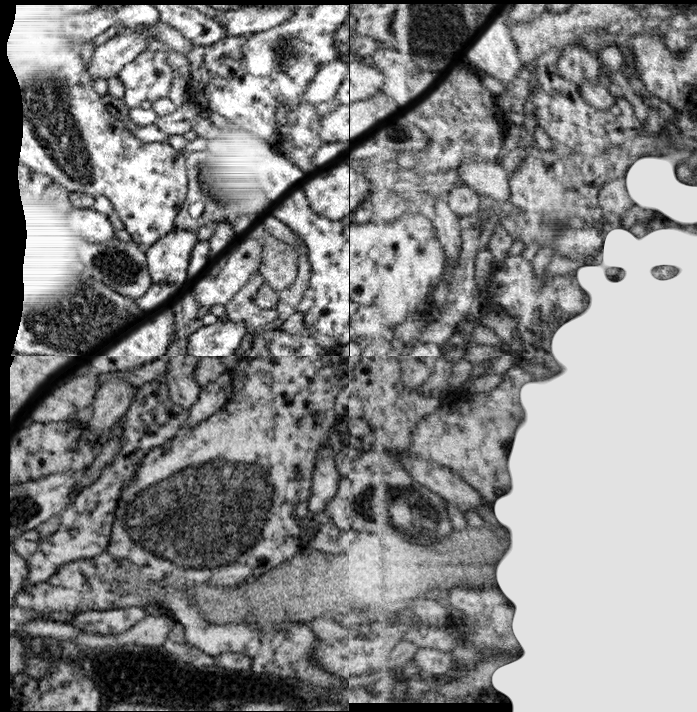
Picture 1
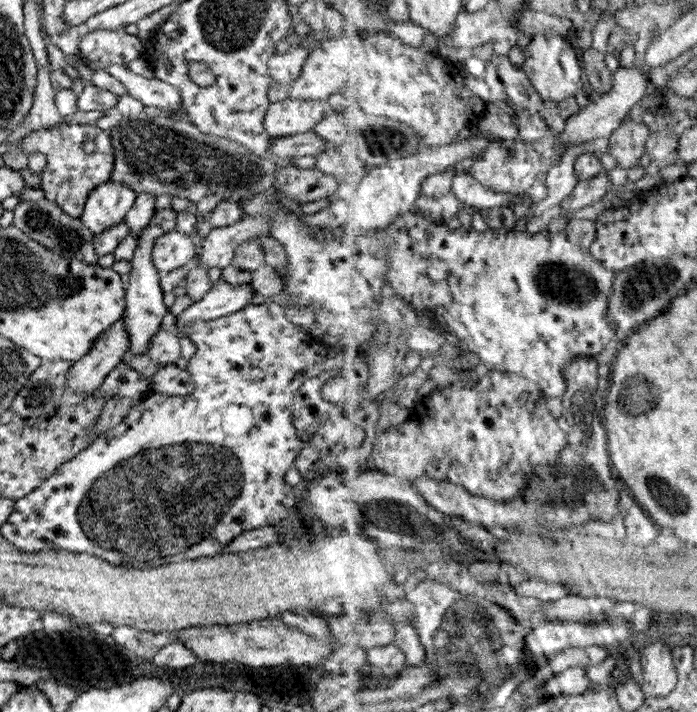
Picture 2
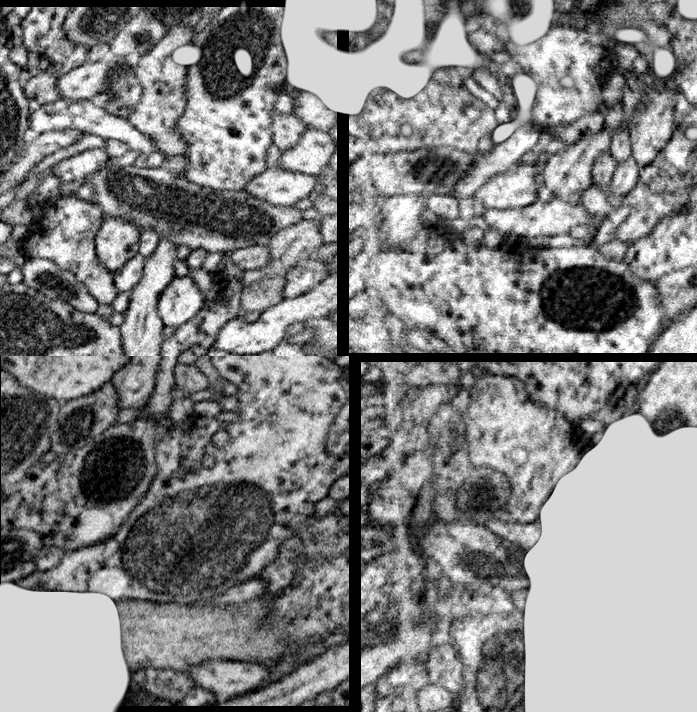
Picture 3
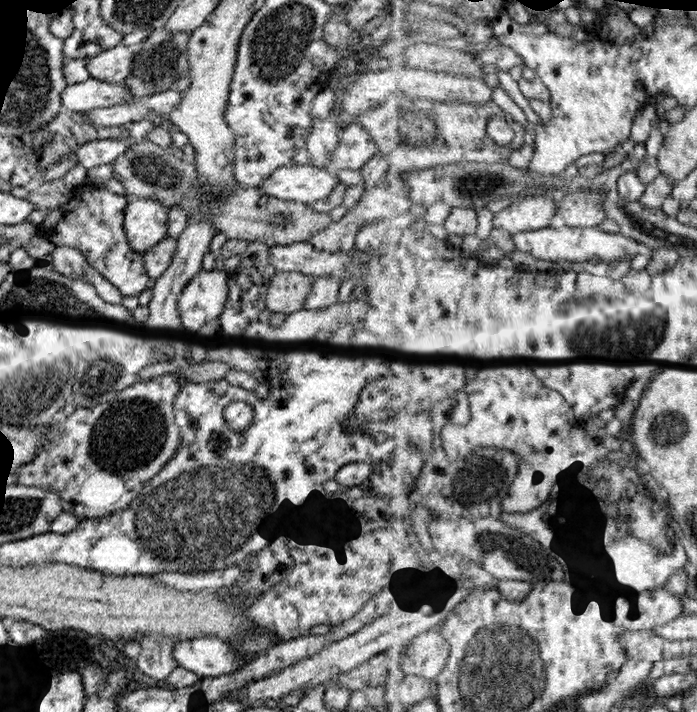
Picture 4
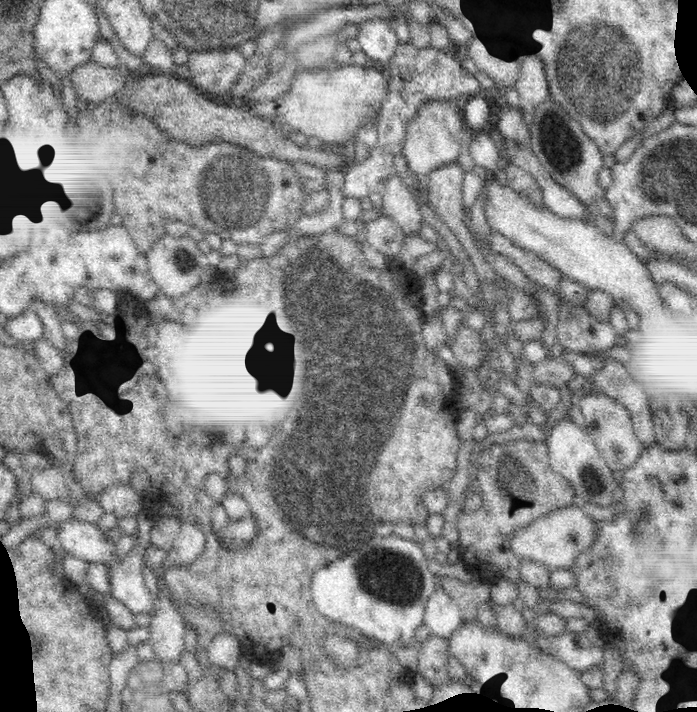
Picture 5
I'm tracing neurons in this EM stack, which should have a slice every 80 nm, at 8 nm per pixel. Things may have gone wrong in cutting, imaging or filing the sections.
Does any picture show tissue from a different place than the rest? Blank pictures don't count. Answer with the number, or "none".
5

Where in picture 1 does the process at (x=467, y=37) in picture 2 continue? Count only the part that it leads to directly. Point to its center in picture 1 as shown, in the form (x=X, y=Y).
(x=594, y=11)

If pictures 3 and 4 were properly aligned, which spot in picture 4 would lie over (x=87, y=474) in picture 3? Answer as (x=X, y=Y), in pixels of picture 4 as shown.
(x=102, y=437)

